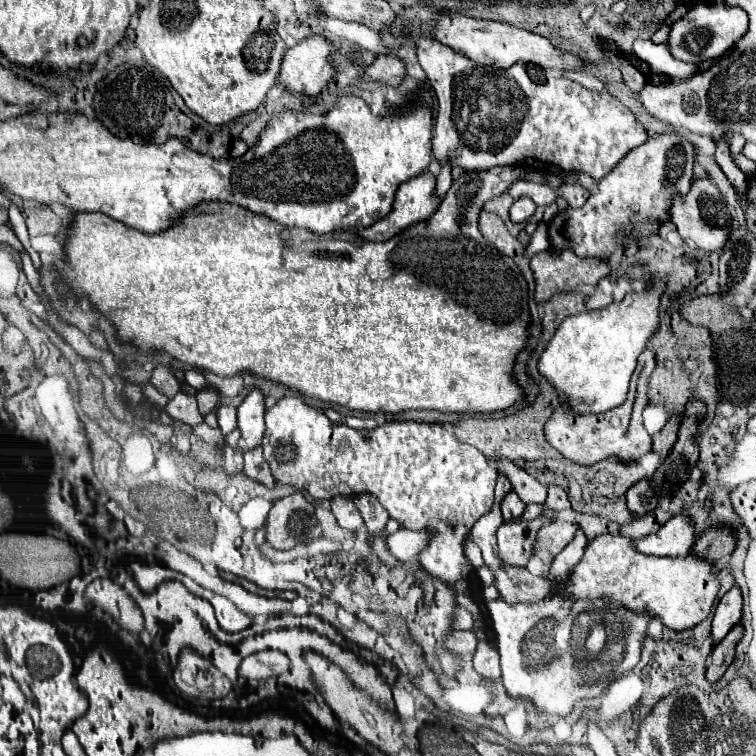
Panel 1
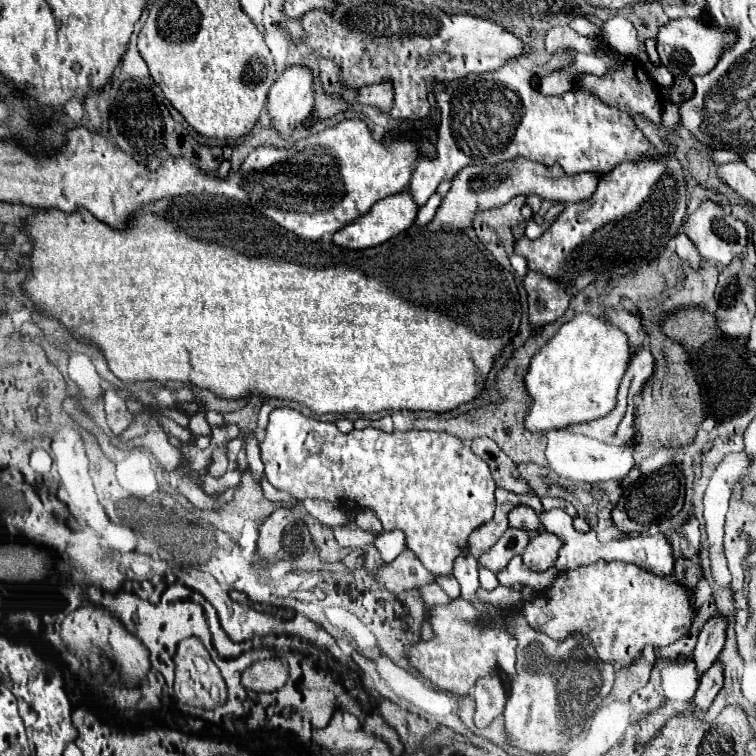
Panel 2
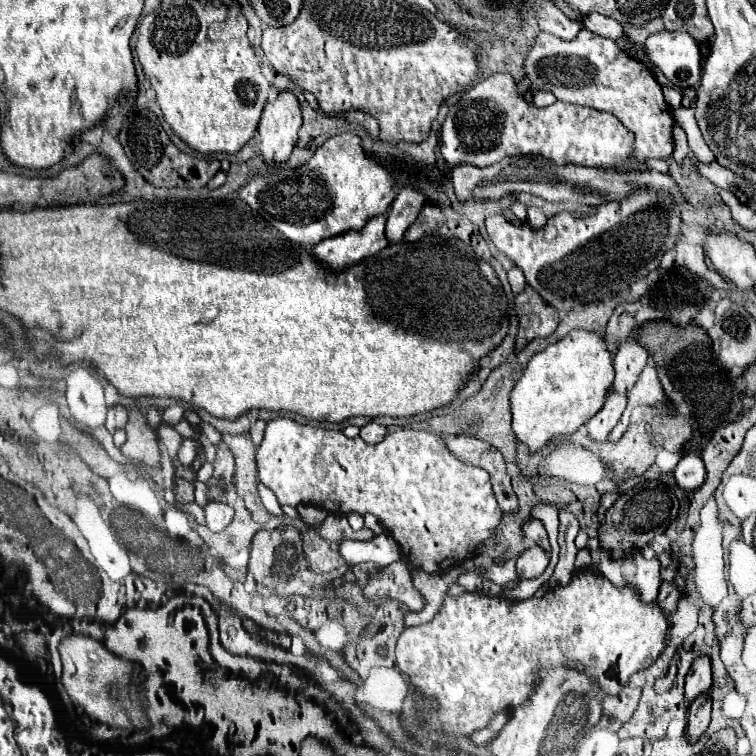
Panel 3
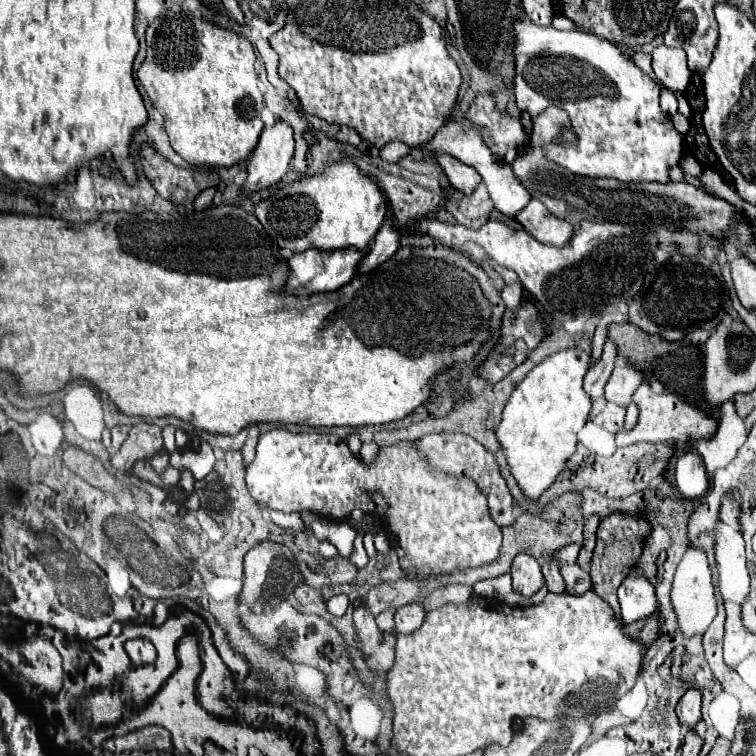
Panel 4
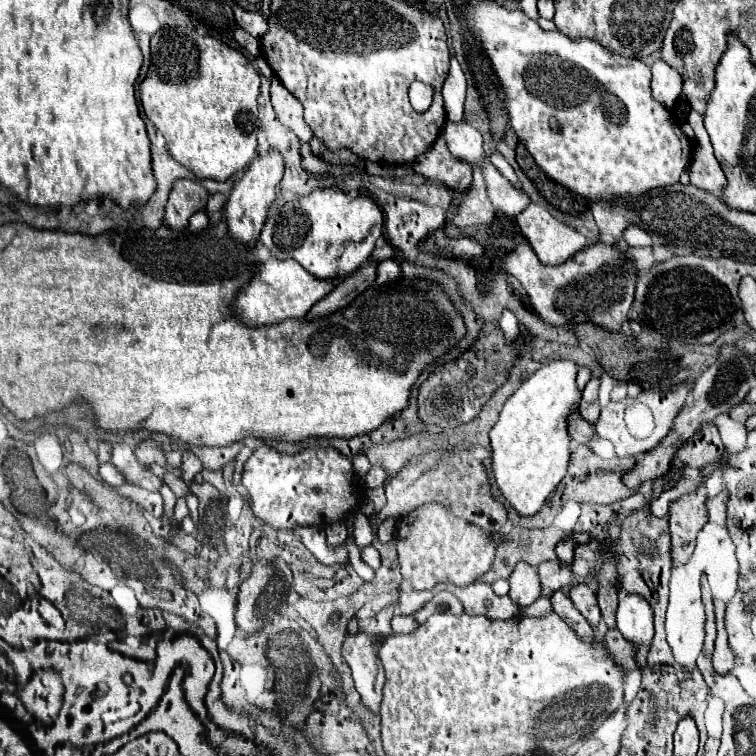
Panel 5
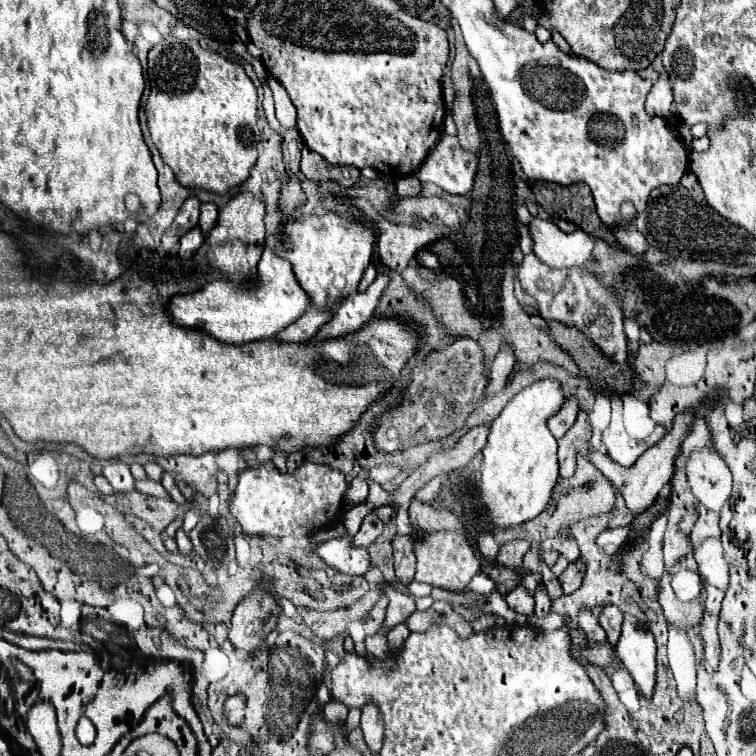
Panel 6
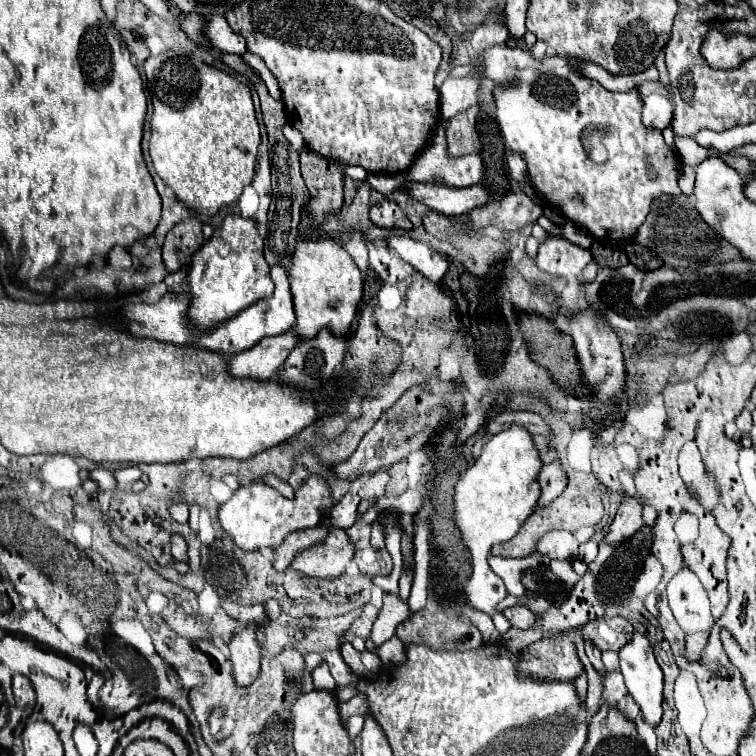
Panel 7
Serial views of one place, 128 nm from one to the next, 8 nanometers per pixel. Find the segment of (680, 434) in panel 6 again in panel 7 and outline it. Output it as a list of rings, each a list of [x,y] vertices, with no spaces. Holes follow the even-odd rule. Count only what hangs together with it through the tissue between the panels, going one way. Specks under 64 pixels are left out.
[[[624,494],[622,504],[610,524],[610,532],[606,534],[606,542],[618,544],[624,538],[630,538],[636,530],[642,528],[642,508],[644,500],[640,496]]]

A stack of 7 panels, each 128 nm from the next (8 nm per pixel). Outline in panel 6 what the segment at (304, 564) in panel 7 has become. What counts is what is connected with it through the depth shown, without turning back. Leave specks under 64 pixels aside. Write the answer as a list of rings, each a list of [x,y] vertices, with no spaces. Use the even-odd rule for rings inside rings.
[[[368,514],[362,520],[360,532],[354,536],[354,546],[370,546],[380,536],[382,530],[384,530],[384,522],[376,514]]]

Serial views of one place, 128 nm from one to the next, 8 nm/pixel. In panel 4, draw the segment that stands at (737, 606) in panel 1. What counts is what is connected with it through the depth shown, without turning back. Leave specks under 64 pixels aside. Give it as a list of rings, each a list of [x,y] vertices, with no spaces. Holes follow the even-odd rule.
[[[688,688],[676,706],[678,720],[684,730],[694,730],[702,720],[702,692],[698,688]]]

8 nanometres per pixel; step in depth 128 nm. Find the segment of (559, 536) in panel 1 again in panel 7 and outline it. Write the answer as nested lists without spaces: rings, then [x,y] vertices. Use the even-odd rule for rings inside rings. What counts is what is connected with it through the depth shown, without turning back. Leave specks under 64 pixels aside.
[[[516,604],[516,606],[510,606],[504,610],[504,616],[510,620],[512,626],[516,628],[530,628],[534,626],[534,612],[528,610],[528,606],[522,606],[522,604]]]

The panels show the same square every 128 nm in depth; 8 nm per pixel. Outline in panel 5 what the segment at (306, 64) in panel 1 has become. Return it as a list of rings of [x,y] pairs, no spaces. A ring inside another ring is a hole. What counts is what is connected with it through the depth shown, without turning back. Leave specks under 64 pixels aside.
[[[270,150],[266,156],[254,158],[250,162],[244,176],[236,182],[224,210],[224,218],[228,220],[228,230],[232,232],[232,236],[236,236],[236,240],[244,240],[244,244],[254,244],[258,240],[258,234],[268,214],[268,206],[276,198],[276,186],[280,184],[282,176],[284,176],[284,160],[276,150]]]

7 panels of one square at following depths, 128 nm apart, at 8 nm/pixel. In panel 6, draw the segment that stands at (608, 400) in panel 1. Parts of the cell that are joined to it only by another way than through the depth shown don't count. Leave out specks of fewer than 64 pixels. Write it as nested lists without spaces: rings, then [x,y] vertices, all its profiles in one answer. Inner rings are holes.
[[[542,378],[542,380],[526,386],[524,390],[520,390],[504,406],[500,416],[492,422],[488,442],[482,450],[484,452],[484,462],[482,462],[482,470],[480,470],[482,474],[476,484],[476,492],[474,492],[478,508],[484,512],[486,520],[492,526],[506,528],[506,526],[524,524],[546,508],[550,494],[558,482],[558,456],[556,456],[558,444],[556,444],[556,438],[552,436],[552,432],[548,430],[546,420],[552,418],[560,410],[562,402],[564,402],[564,394],[562,394],[560,382],[554,378]]]

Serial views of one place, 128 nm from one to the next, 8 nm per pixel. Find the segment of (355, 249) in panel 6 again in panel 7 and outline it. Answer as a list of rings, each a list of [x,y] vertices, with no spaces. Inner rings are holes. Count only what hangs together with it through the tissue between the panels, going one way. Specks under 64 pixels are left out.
[[[334,238],[296,242],[290,266],[290,284],[296,310],[294,332],[300,340],[316,336],[320,328],[330,328],[334,334],[344,334],[350,328],[356,306],[362,300],[364,280],[352,256]]]

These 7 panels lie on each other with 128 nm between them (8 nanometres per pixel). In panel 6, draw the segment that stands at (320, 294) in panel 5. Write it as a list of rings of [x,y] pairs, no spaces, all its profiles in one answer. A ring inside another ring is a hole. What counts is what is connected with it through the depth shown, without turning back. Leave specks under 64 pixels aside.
[[[266,248],[258,262],[256,280],[238,282],[222,278],[218,282],[210,282],[196,294],[174,296],[168,304],[168,312],[178,324],[200,328],[212,334],[216,340],[224,340],[228,344],[244,344],[276,336],[288,324],[298,320],[308,306],[308,294],[304,292],[304,288],[300,288],[292,266],[286,260],[278,258],[270,248]]]

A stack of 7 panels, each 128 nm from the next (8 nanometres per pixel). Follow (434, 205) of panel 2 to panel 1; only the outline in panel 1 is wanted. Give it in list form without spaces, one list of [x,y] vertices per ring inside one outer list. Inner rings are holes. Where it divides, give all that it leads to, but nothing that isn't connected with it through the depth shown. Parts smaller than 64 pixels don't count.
[[[446,164],[446,168],[440,168],[440,174],[438,174],[438,194],[444,196],[450,184],[452,184],[452,168]]]

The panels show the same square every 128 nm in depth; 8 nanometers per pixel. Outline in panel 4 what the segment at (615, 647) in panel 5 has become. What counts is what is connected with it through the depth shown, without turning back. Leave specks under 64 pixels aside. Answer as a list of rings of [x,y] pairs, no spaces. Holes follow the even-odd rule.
[[[654,612],[652,616],[642,618],[640,622],[634,622],[632,626],[628,624],[626,632],[628,632],[628,634],[632,634],[632,636],[642,638],[642,642],[644,642],[646,646],[650,646],[650,644],[654,642],[654,638],[658,636],[658,632],[660,632],[660,614],[658,614],[658,612]]]

